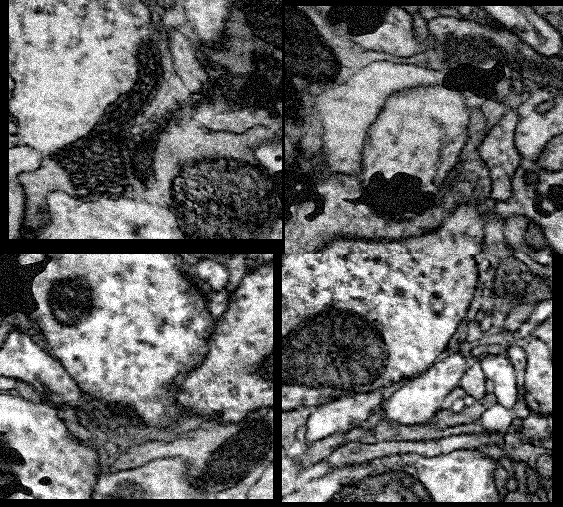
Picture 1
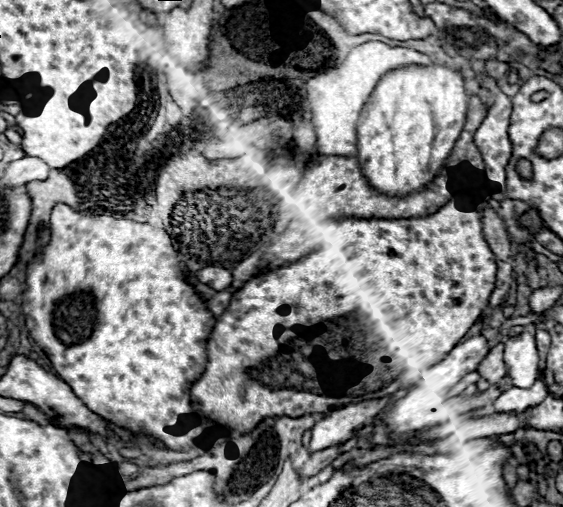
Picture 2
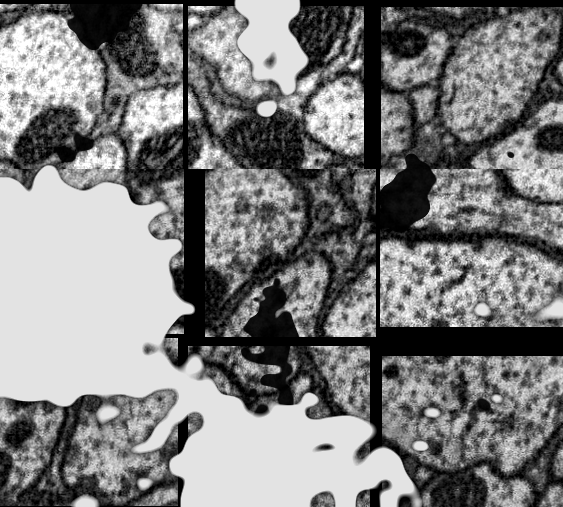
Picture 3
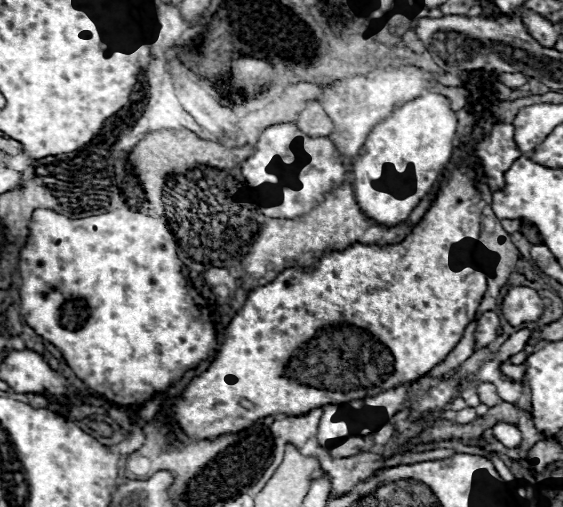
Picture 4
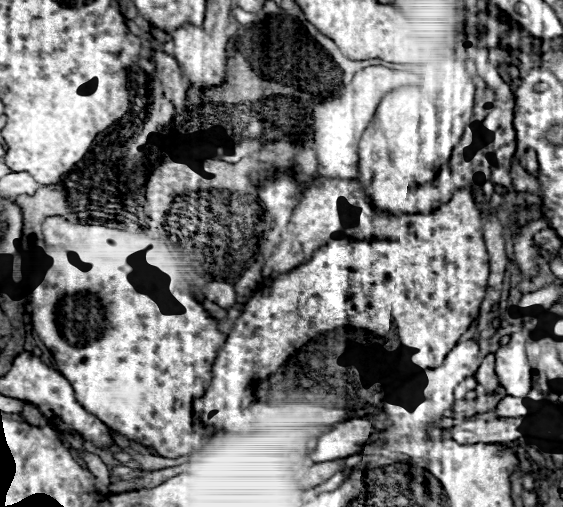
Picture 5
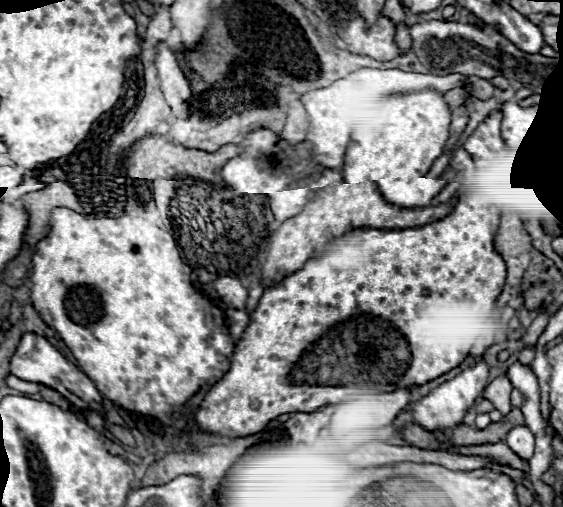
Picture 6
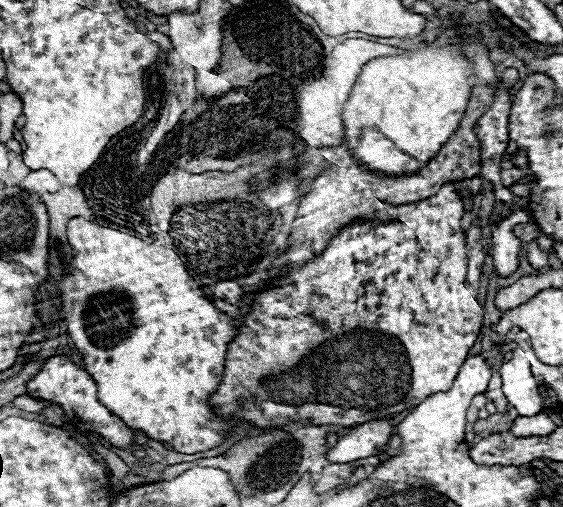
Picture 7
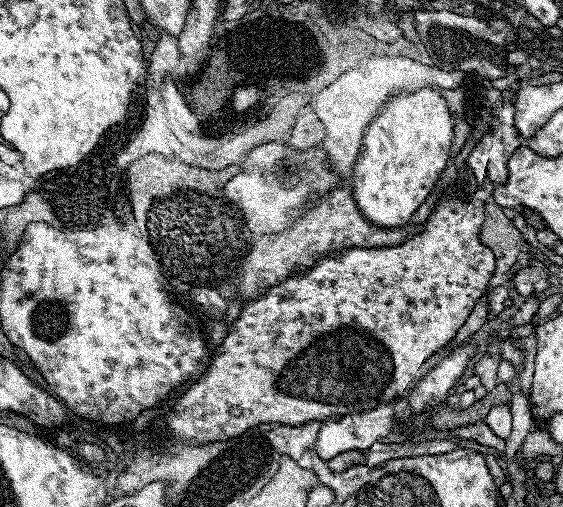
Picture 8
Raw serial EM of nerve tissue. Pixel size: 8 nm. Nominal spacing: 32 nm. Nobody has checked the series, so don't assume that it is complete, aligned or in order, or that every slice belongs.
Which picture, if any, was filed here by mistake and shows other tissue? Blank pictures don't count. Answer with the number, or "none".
3

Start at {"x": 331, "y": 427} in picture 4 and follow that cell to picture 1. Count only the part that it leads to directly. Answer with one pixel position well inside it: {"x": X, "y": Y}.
{"x": 345, "y": 414}

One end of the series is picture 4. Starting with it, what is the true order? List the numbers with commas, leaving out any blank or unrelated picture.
4, 8, 6, 1, 2, 5, 7

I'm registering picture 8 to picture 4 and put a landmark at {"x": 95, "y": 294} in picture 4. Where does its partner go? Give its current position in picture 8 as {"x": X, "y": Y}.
{"x": 71, "y": 302}

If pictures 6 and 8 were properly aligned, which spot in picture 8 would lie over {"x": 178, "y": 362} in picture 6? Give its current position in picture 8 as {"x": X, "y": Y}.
{"x": 151, "y": 369}

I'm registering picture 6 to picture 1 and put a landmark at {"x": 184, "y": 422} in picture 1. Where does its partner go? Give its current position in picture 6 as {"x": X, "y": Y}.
{"x": 206, "y": 438}

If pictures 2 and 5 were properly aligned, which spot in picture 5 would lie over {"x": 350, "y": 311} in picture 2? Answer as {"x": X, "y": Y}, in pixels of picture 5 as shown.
{"x": 339, "y": 325}

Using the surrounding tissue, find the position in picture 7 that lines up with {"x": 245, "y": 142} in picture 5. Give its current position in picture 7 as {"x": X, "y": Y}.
{"x": 246, "y": 147}

